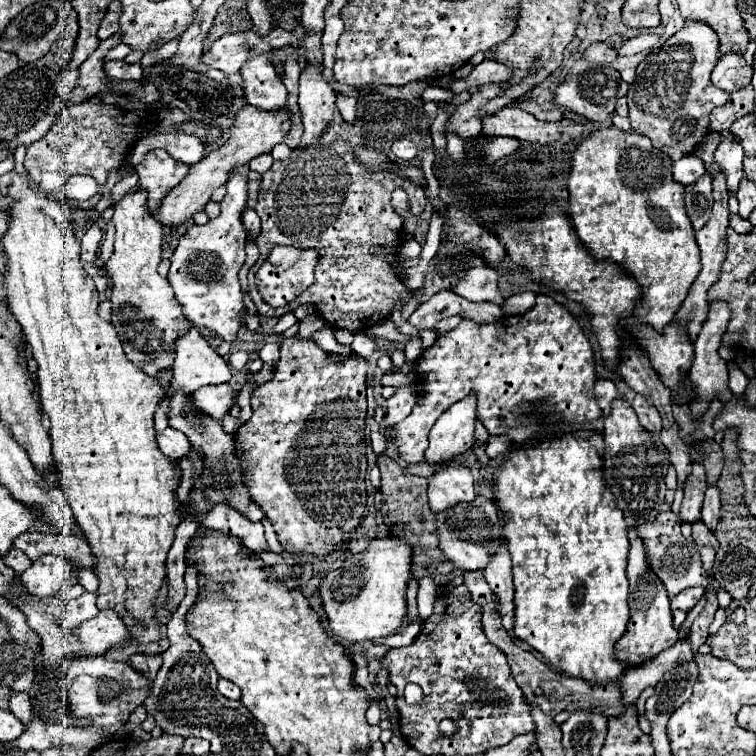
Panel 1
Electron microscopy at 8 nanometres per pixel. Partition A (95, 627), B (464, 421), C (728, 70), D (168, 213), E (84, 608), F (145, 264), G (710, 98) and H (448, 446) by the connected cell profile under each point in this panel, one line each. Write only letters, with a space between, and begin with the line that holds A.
A
B H
C
D
E
F
G

